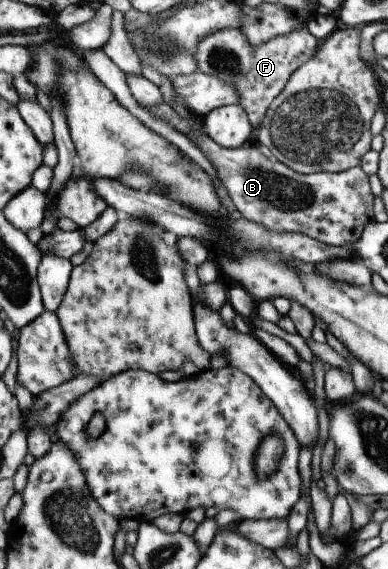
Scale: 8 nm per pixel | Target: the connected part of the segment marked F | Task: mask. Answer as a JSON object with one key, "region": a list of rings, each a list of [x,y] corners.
{"region":[[[307,24],[300,31],[274,37],[258,47],[250,45],[248,37],[242,30],[222,29],[210,37],[204,37],[198,43],[198,51],[194,53],[194,57],[198,61],[198,68],[204,73],[219,77],[224,83],[238,89],[239,104],[246,113],[250,113],[250,125],[257,132],[274,100],[284,91],[297,69],[318,53],[321,42],[316,35],[310,33]]]}

